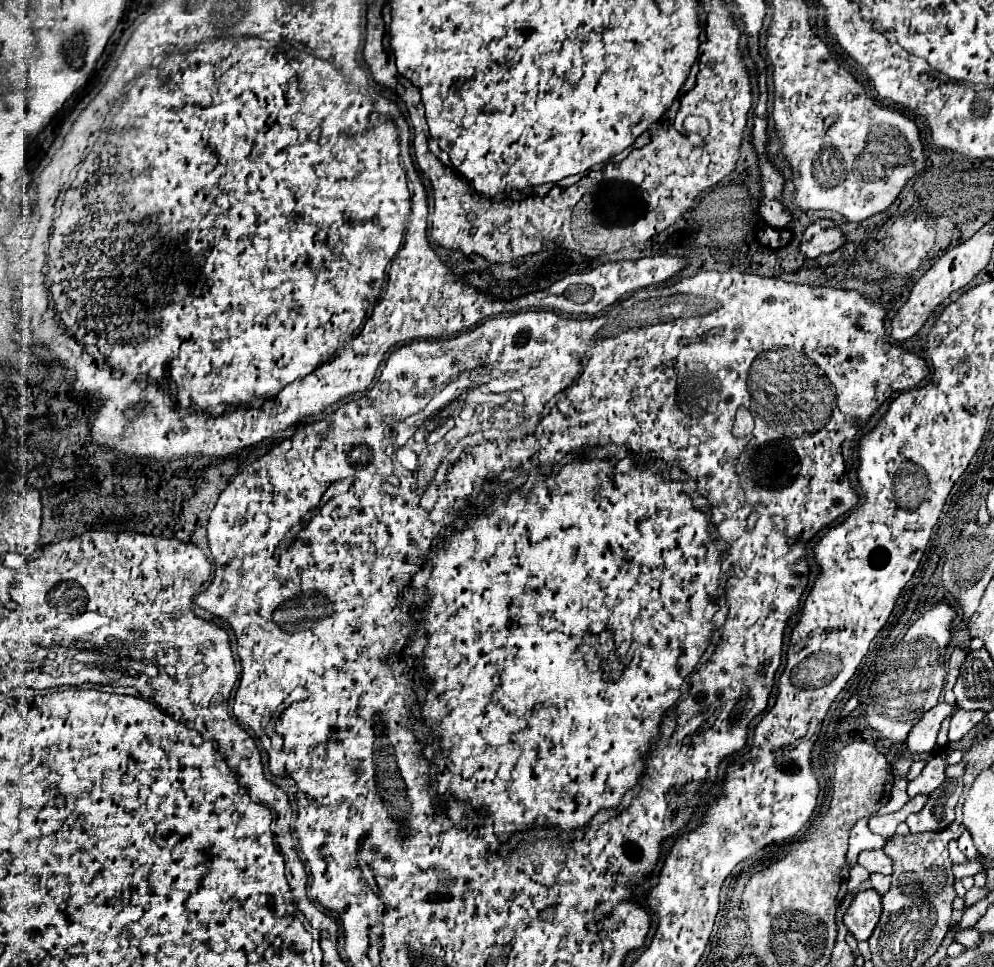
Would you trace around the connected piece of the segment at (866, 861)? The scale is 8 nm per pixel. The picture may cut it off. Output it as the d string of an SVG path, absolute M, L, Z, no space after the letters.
M869 850L859 854L859 864L867 872L879 872L879 874L891 874L893 872L893 862L883 850Z

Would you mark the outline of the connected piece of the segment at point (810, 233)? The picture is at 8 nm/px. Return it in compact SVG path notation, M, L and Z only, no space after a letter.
M817 220L805 230L803 242L801 242L801 252L809 258L817 258L821 254L835 252L845 242L847 242L845 234L833 220Z

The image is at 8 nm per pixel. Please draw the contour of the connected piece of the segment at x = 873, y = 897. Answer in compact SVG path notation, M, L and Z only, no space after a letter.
M875 890L859 892L843 916L845 926L857 940L869 940L881 916L881 896Z

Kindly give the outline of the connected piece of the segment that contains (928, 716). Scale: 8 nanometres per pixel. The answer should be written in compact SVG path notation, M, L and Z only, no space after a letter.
M939 702L935 708L923 714L923 718L913 726L909 738L907 738L907 748L909 752L929 752L935 746L941 722L955 712L955 704Z

